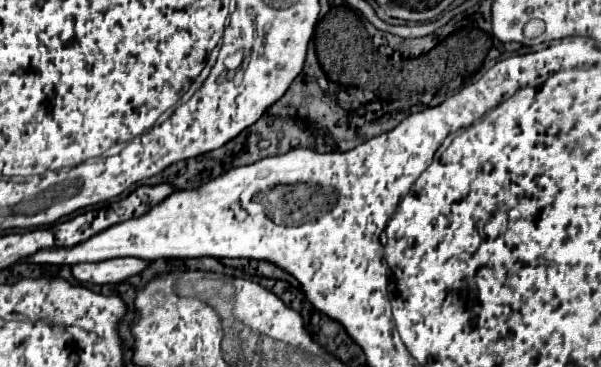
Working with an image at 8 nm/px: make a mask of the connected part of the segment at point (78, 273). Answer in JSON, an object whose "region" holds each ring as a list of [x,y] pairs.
{"region":[[[111,258],[103,262],[85,262],[73,266],[73,276],[91,284],[117,284],[149,268],[149,260],[141,258]]]}

